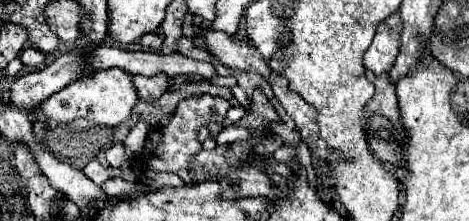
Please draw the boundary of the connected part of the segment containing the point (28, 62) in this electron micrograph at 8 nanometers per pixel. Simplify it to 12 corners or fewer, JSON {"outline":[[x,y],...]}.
{"outline":[[26,46],[20,54],[24,66],[38,66],[44,54],[34,46]]}

